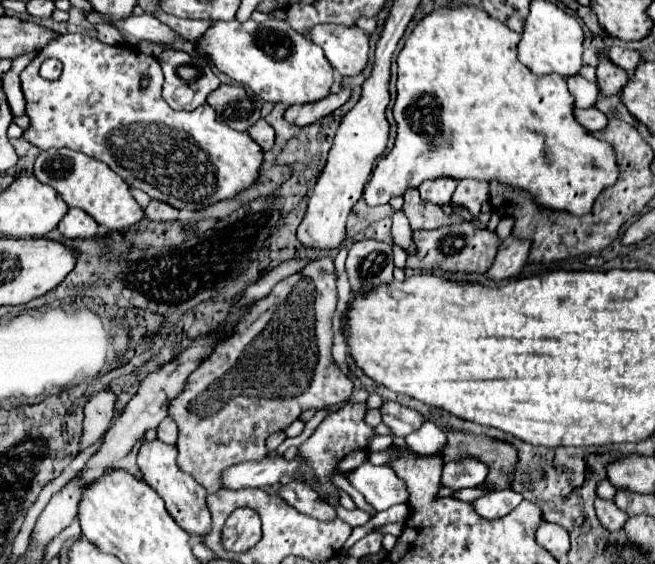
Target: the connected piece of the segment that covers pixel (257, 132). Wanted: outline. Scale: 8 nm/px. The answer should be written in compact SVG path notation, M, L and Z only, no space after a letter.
M256 121L252 129L248 129L248 135L262 147L262 151L270 151L274 145L274 129L264 121Z

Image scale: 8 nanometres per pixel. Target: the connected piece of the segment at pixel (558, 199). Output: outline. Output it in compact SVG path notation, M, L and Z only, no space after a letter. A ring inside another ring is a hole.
M458 7L458 9L436 9L432 13L428 13L424 19L418 21L418 25L414 27L414 31L410 33L410 37L404 43L404 49L400 51L396 63L398 63L398 97L394 103L394 119L398 123L398 137L394 143L394 149L382 157L376 165L376 169L372 171L366 187L364 187L364 195L362 199L368 205L384 205L388 203L392 197L404 195L404 191L408 187L418 187L422 181L426 179L436 179L436 177L454 177L454 179L478 179L478 181L492 181L498 179L500 183L512 185L512 187L520 187L526 189L534 195L536 203L548 209L558 209L558 211L568 211L572 215L586 215L596 197L600 195L600 191L608 185L612 185L618 177L618 165L616 165L616 155L612 151L612 147L604 141L594 139L592 135L588 135L588 131L576 123L574 119L574 99L566 87L566 79L560 79L560 75L534 75L532 71L528 71L528 67L524 63L518 61L518 43L520 43L520 35L516 31L512 31L510 27L506 27L504 23L500 23L498 19L492 19L484 9L480 7Z

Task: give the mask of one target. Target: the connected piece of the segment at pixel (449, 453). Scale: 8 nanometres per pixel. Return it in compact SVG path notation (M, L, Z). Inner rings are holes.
M444 429L448 447L443 450L443 462L458 461L464 457L476 457L488 465L488 479L480 489L502 491L512 485L512 471L518 463L518 449L512 443L498 441L486 435L470 435L454 429Z

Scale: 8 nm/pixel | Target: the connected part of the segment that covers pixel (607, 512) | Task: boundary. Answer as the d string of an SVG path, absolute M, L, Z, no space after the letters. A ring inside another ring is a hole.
M596 497L594 501L594 507L596 507L596 515L600 519L600 523L604 525L604 529L608 531L620 531L624 521L628 519L628 515L624 515L624 511L620 511L614 501L606 501L606 499L600 499Z

